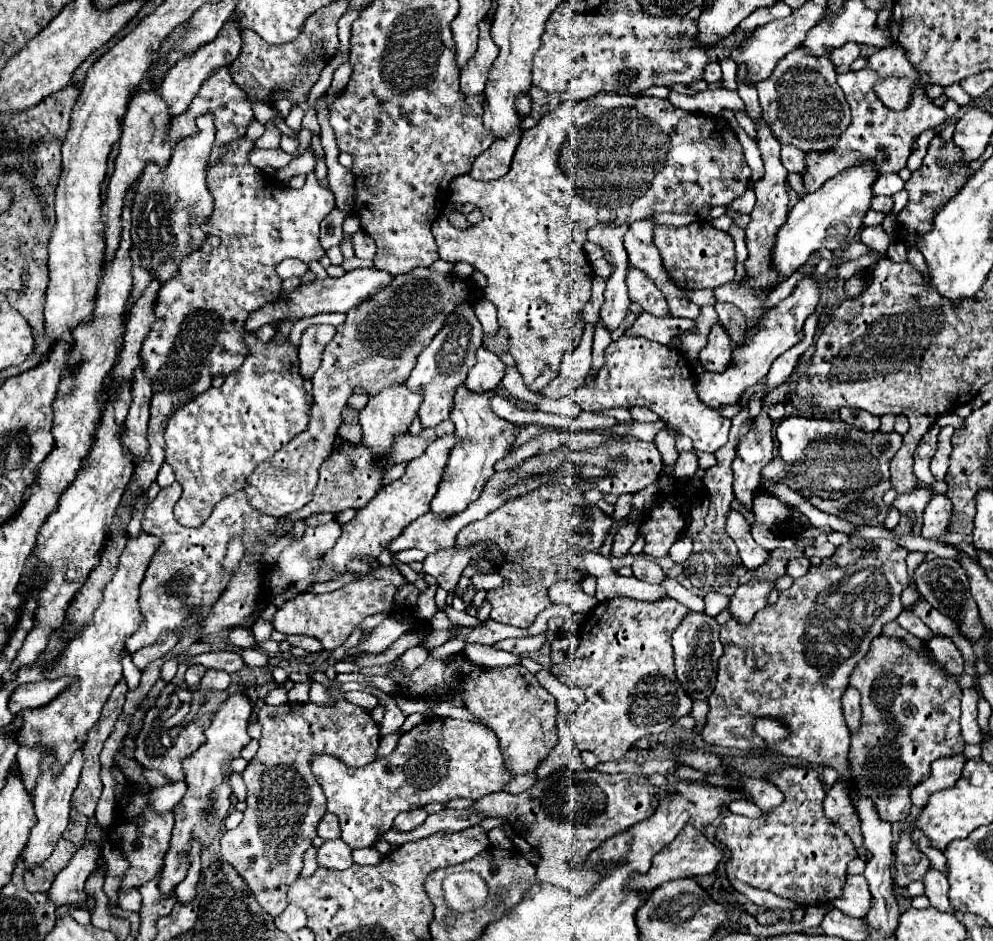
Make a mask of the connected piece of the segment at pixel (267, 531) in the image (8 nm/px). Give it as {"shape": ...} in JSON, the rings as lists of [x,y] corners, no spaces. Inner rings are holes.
{"shape":[[[174,482],[168,488],[162,488],[160,494],[154,498],[154,502],[146,508],[146,514],[142,518],[142,530],[160,536],[162,546],[156,550],[146,570],[146,578],[140,586],[138,606],[146,622],[142,622],[142,626],[132,636],[128,636],[126,650],[130,654],[138,652],[140,648],[156,644],[166,632],[174,632],[178,640],[182,640],[188,634],[198,636],[202,632],[202,622],[212,612],[212,606],[226,592],[232,578],[236,576],[238,568],[226,570],[222,566],[228,552],[228,542],[234,536],[242,536],[244,544],[242,558],[254,554],[258,546],[266,550],[268,546],[274,546],[276,540],[280,540],[276,536],[278,518],[258,512],[248,502],[244,490],[238,490],[232,496],[220,500],[220,504],[216,504],[216,508],[212,510],[210,518],[198,528],[186,528],[176,522],[172,510],[176,500],[180,500],[180,494],[182,488],[178,482]],[[194,616],[196,620],[192,620]]]}

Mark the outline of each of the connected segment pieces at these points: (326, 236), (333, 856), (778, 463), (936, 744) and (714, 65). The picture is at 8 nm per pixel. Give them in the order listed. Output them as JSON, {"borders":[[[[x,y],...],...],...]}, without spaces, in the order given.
{"borders":[[[[332,210],[320,224],[320,245],[324,250],[330,245],[337,245],[343,237],[343,222],[346,213],[340,210]]],[[[342,838],[326,840],[318,848],[318,864],[324,868],[346,870],[352,866],[352,850],[348,848],[348,844],[344,844]]],[[[776,456],[770,464],[766,464],[764,466],[764,472],[762,472],[762,476],[764,478],[768,478],[768,480],[782,480],[784,478],[784,474],[786,474],[786,470],[788,470],[788,466]]],[[[878,636],[876,640],[872,640],[870,644],[870,650],[868,654],[856,664],[852,676],[850,676],[850,686],[854,686],[860,694],[862,694],[862,730],[856,732],[856,736],[852,738],[852,776],[856,776],[856,784],[874,784],[874,800],[876,800],[876,806],[878,806],[878,812],[884,816],[884,820],[888,822],[898,822],[898,820],[904,820],[910,812],[910,788],[912,784],[918,784],[920,780],[928,778],[928,772],[930,772],[930,764],[932,760],[938,760],[938,758],[944,758],[944,756],[956,756],[956,754],[962,754],[964,750],[964,740],[960,736],[960,724],[958,724],[958,718],[960,718],[960,696],[962,696],[962,690],[960,686],[946,678],[934,664],[930,664],[926,658],[918,656],[914,650],[910,650],[906,644],[900,644],[898,638],[888,638],[888,636]]],[[[710,62],[706,68],[704,68],[704,80],[708,84],[712,82],[718,82],[722,78],[722,70],[720,70],[720,64],[718,62]]]]}

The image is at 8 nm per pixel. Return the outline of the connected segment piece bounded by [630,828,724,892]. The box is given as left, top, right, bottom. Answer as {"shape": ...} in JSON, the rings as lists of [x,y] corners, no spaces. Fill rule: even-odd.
{"shape":[[[684,828],[684,832],[680,836],[676,836],[676,840],[672,844],[668,844],[668,848],[664,848],[664,852],[658,852],[652,860],[652,868],[646,874],[640,876],[632,876],[630,880],[630,888],[632,890],[644,890],[644,892],[652,892],[654,888],[658,888],[664,882],[676,880],[676,878],[694,878],[694,876],[702,876],[702,874],[710,874],[718,868],[718,864],[724,860],[724,850],[720,844],[710,842],[704,834],[700,832],[692,832],[692,828]]]}

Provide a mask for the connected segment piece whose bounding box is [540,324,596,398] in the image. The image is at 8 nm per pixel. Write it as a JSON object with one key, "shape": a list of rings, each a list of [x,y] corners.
{"shape":[[[586,326],[584,328],[584,336],[580,340],[580,344],[564,356],[564,362],[560,366],[558,376],[544,388],[540,390],[540,394],[548,396],[548,398],[562,398],[562,396],[574,396],[574,392],[586,384],[588,372],[590,372],[590,364],[588,362],[580,362],[580,360],[592,360],[592,340],[594,340],[594,328],[596,326]]]}

